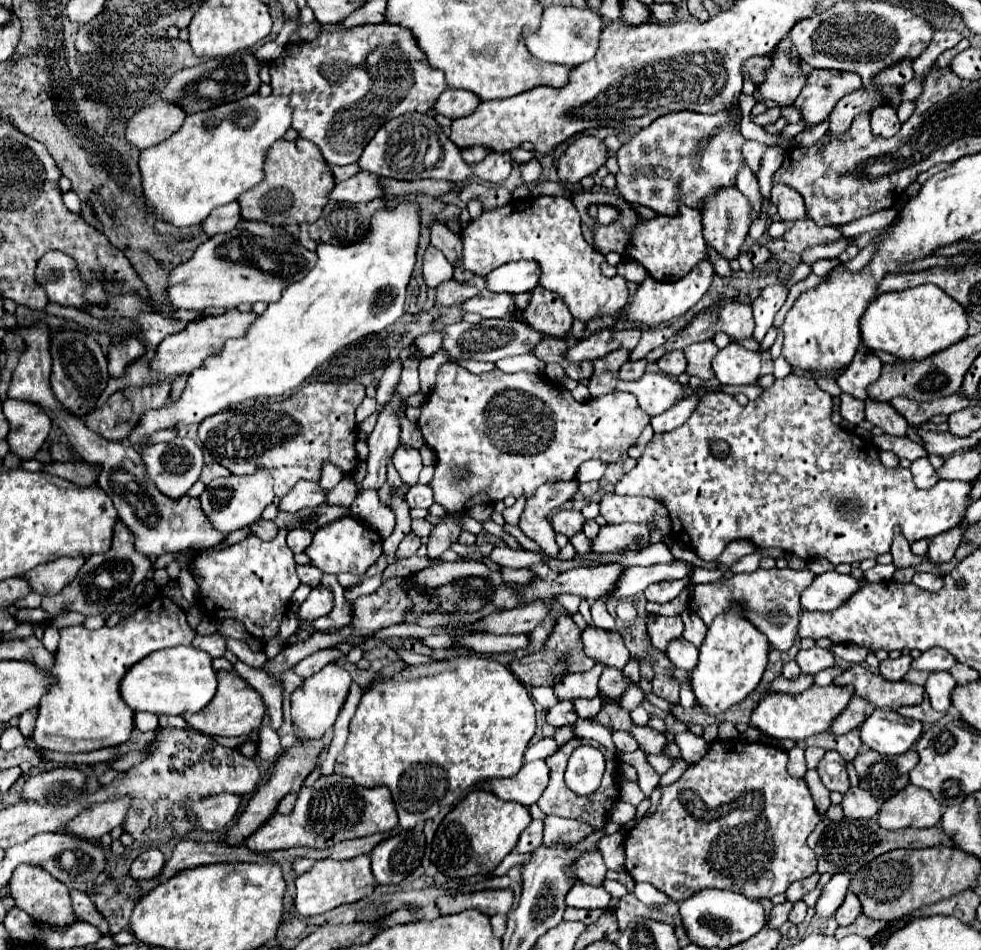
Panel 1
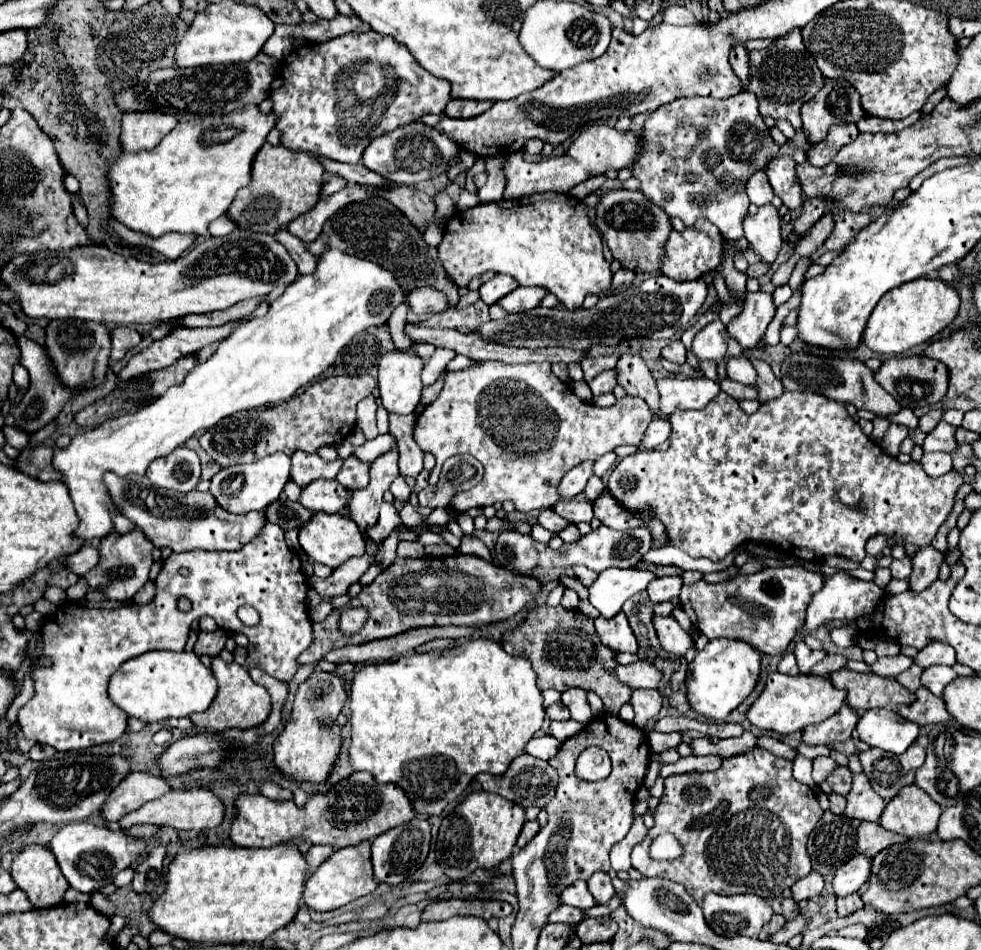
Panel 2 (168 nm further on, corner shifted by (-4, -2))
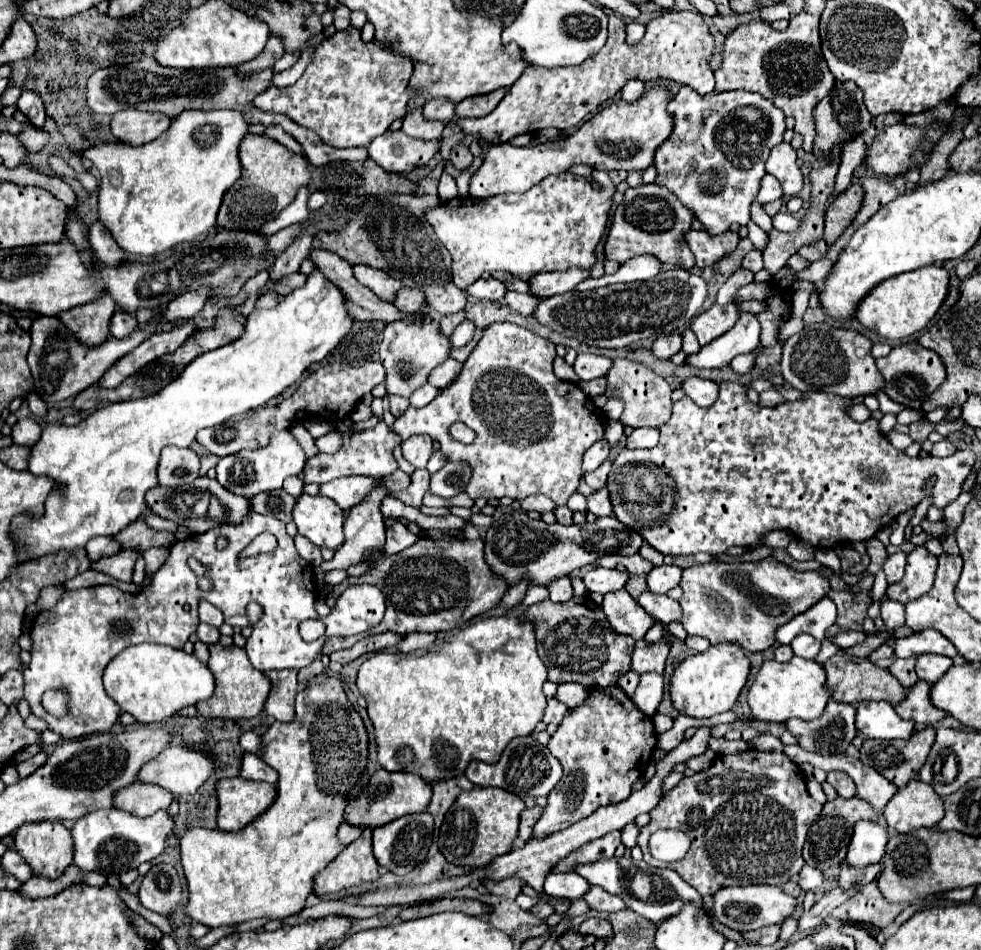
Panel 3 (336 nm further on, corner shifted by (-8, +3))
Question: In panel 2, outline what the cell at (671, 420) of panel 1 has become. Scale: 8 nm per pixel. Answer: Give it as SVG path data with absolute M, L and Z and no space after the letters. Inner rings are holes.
M656 417L652 419L652 423L648 425L646 433L644 433L644 445L640 445L640 449L652 449L658 447L660 443L664 443L672 433L672 425L668 419Z

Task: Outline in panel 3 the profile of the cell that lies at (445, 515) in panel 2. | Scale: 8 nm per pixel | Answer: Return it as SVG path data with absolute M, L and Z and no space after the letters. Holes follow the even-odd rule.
M416 469L411 475L411 479L412 482L406 490L396 492L391 496L396 496L402 502L408 502L413 507L420 508L422 506L422 497L429 488L430 473L427 469Z

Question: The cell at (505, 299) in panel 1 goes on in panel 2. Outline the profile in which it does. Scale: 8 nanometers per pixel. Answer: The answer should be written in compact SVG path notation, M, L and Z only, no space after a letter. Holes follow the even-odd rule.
M518 287L512 293L504 295L498 305L506 311L506 313L524 313L530 311L538 305L538 301L546 295L548 291L544 291L542 287Z

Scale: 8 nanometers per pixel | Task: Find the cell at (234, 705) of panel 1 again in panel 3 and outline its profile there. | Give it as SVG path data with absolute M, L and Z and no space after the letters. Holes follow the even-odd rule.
M220 642L210 644L210 660L208 668L214 674L216 680L216 690L210 700L198 702L196 708L200 714L206 718L254 718L256 714L262 712L264 702L270 694L270 680L264 672L256 670L246 656L244 648L238 646L222 646Z

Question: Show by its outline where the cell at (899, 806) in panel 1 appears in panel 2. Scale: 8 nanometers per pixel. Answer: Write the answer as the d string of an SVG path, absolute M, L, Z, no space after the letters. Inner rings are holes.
M908 785L886 805L880 825L888 831L914 839L934 833L940 813L940 805L936 805L926 791L920 791L916 785Z

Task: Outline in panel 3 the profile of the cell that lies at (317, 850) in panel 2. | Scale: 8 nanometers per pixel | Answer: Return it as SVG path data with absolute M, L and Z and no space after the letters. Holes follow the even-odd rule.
M342 822L340 828L338 828L338 838L344 846L348 846L350 842L354 842L360 834L362 834L362 826L354 826L354 824L348 824L348 822Z

